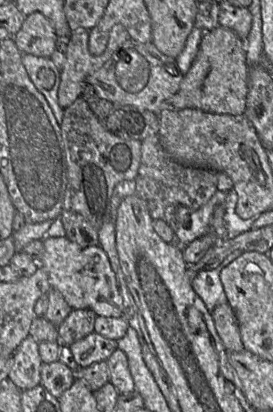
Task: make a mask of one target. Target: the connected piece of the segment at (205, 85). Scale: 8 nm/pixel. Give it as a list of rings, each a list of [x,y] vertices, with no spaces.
[[[218,25],[203,34],[197,55],[184,75],[178,92],[187,100],[189,107],[200,111],[232,116],[244,115],[249,68],[245,42],[232,30]]]

